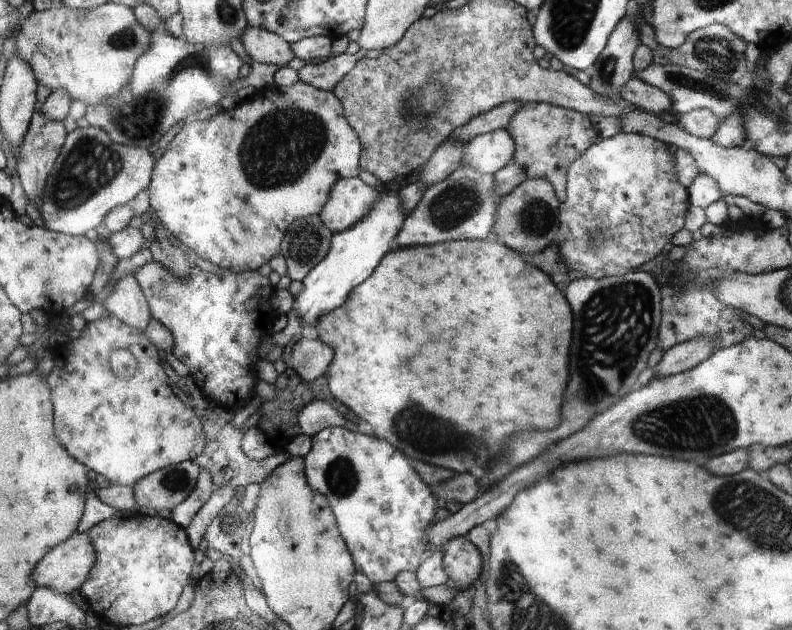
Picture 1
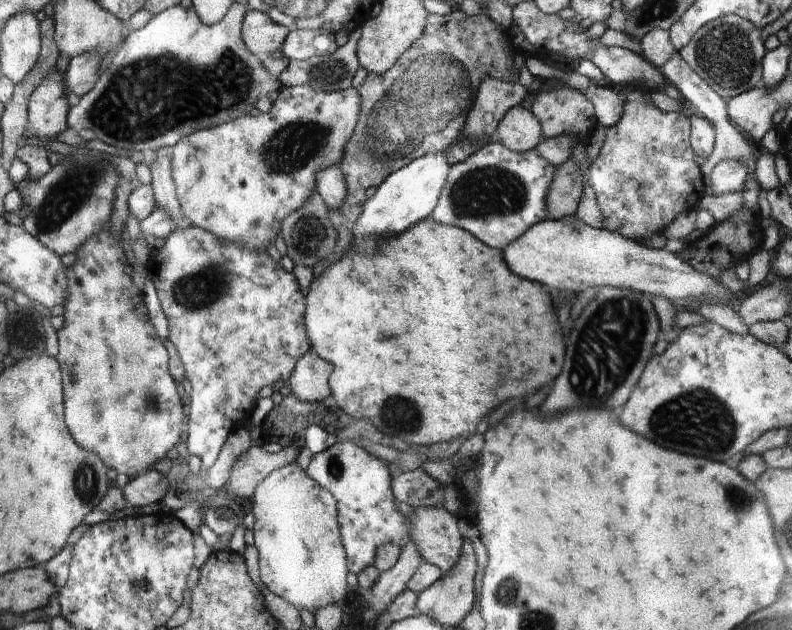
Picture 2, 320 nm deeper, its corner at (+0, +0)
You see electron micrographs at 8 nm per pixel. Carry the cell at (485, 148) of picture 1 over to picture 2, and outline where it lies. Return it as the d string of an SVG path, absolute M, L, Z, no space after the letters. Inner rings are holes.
M522 105L511 108L502 117L494 139L519 153L535 149L543 140L542 124Z

